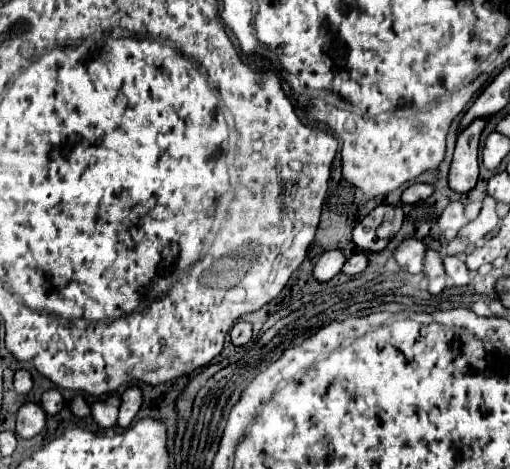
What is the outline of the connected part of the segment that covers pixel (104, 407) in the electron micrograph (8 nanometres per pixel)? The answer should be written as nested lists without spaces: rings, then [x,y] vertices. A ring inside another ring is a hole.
[[[119,394],[115,396],[109,396],[105,400],[97,400],[93,406],[91,406],[91,414],[95,418],[95,422],[101,426],[101,428],[111,428],[115,426],[117,422],[117,414],[119,414],[119,404],[121,404],[121,398]]]

